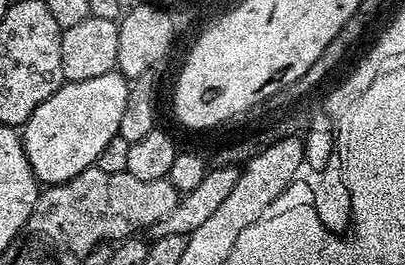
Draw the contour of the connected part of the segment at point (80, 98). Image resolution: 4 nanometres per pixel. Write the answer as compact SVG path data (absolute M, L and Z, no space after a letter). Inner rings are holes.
M113 69L105 76L93 76L93 80L64 81L60 90L53 92L53 96L45 100L45 104L36 108L33 116L29 116L29 120L21 127L21 137L25 156L40 183L55 186L59 182L68 182L73 176L96 165L102 149L109 140L118 135L121 116L125 113L128 89L128 79L124 78L118 69Z

